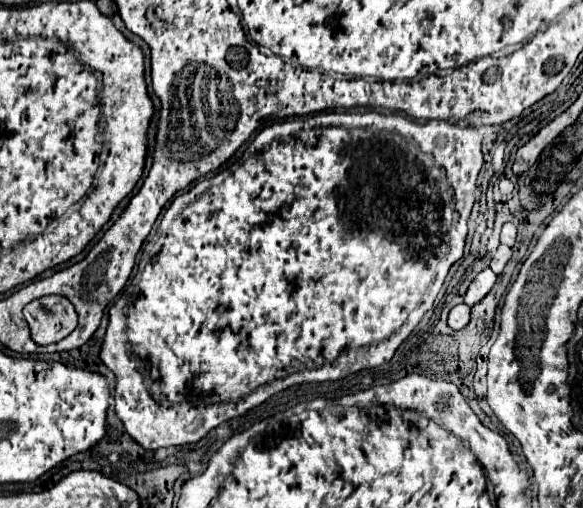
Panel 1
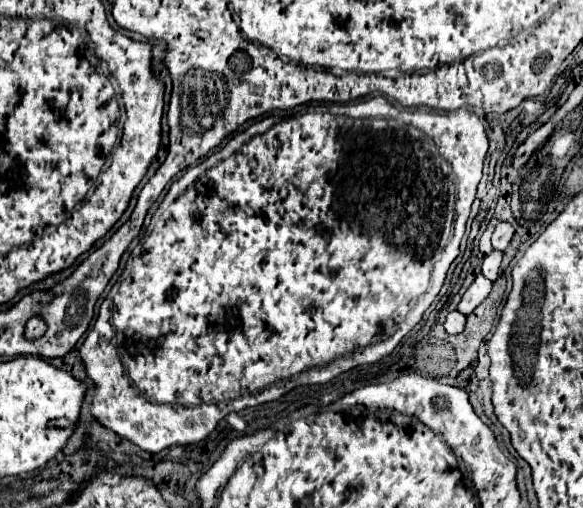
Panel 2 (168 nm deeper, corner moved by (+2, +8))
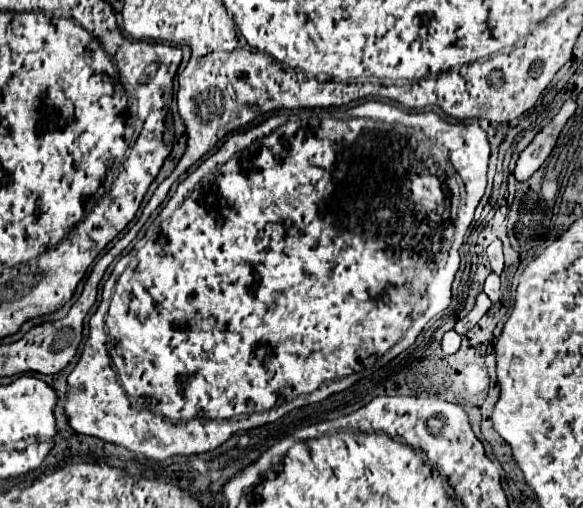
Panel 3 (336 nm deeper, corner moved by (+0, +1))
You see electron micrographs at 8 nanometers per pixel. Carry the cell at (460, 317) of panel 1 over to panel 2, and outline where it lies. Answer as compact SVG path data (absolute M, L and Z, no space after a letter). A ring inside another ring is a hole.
M452 311L444 321L444 329L448 335L458 335L464 331L464 323L466 323L466 317L460 315L460 311Z

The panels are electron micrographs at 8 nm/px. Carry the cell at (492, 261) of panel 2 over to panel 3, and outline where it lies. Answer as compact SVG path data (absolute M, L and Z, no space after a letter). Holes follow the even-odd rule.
M490 272L490 276L484 282L484 292L488 294L488 298L492 302L498 302L500 300L500 276L498 274Z

